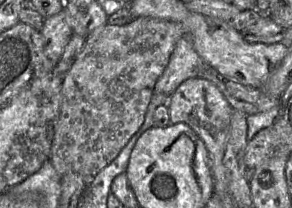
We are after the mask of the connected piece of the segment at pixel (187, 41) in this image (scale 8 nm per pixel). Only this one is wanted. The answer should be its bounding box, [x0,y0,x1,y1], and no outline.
[154,35,211,96]

